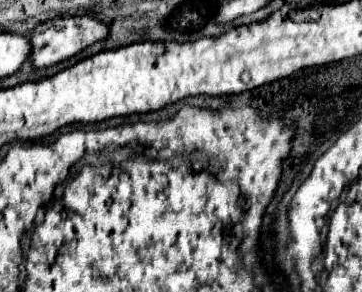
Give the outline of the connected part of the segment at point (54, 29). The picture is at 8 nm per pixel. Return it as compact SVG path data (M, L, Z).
M58 17L58 19L50 19L44 21L40 25L36 25L30 33L28 39L32 43L32 51L30 51L30 65L32 69L44 69L50 67L54 63L60 63L76 53L80 53L84 47L104 39L108 35L108 29L104 23L92 19L92 17Z

